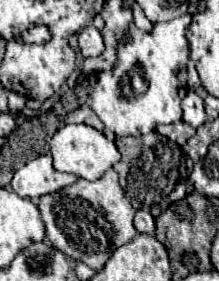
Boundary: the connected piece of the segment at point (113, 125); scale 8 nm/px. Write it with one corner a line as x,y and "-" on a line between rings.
191,16
153,24
151,32
129,26
129,40
117,44
117,62
109,72
101,72
91,96
89,106
101,118
101,122
117,136
143,136
155,130
159,124
173,124
181,120
181,100
187,90
187,62
189,44
185,28

